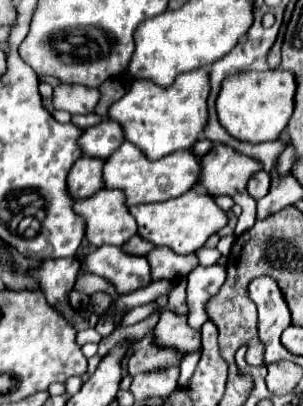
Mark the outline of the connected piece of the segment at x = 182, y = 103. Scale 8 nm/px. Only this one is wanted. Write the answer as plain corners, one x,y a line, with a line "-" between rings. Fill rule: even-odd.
205,68
179,74
177,80
163,88
151,80
135,80
129,92
111,106
109,118
123,124
125,140
137,144
147,158
157,160
171,152
193,148
199,134
207,126
207,98
211,92
209,72

